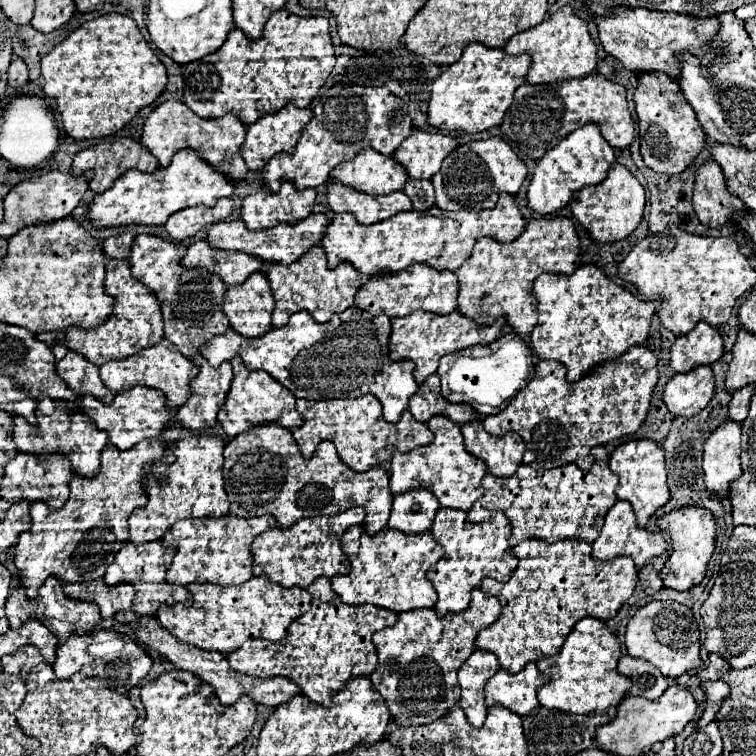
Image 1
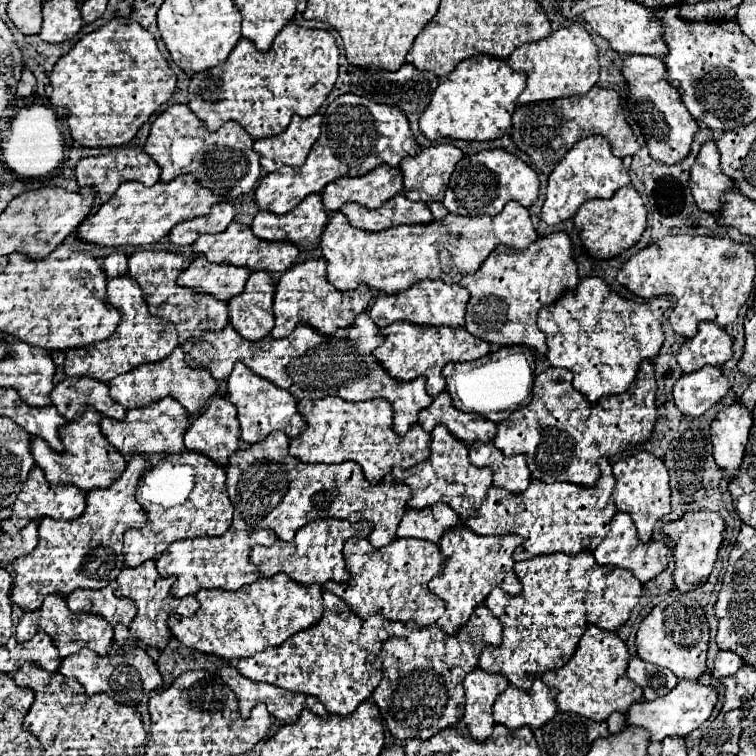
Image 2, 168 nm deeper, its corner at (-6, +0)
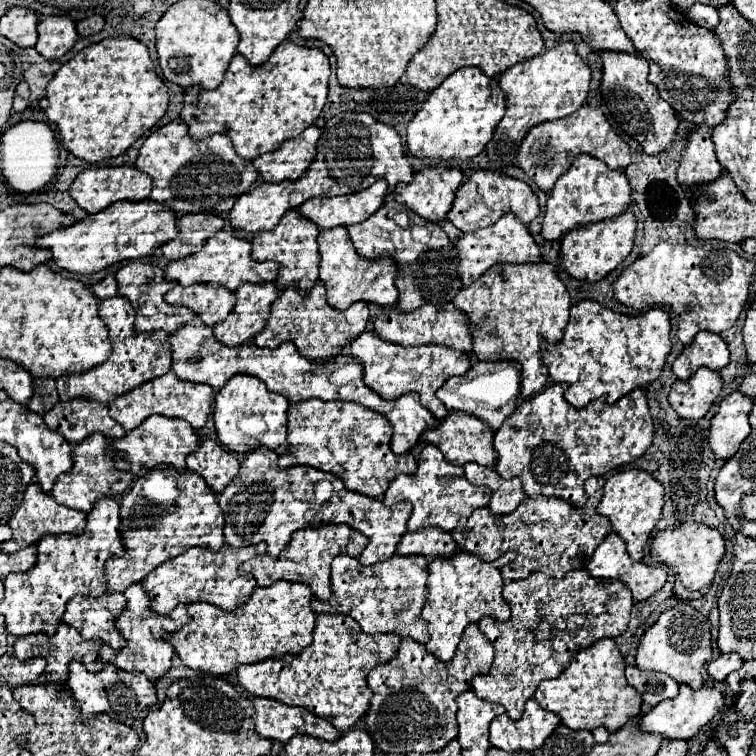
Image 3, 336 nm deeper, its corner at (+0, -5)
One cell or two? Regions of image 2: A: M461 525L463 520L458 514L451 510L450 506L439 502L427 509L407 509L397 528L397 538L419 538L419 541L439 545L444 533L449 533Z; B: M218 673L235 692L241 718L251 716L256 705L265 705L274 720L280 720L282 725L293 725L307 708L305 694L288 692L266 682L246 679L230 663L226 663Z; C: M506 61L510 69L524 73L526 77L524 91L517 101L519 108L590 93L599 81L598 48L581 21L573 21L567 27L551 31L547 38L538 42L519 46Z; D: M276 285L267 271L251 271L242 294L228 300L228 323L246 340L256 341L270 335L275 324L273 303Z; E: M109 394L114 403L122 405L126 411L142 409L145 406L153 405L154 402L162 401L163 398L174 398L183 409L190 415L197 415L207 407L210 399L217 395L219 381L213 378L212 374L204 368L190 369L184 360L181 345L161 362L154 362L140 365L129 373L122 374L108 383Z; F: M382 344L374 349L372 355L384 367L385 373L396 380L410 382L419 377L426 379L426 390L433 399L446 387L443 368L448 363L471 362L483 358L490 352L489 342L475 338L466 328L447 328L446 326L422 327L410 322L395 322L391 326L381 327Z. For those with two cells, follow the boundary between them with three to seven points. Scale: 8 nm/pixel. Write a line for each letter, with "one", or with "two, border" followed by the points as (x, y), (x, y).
A: one
B: one
C: one
D: one
E: one
F: one

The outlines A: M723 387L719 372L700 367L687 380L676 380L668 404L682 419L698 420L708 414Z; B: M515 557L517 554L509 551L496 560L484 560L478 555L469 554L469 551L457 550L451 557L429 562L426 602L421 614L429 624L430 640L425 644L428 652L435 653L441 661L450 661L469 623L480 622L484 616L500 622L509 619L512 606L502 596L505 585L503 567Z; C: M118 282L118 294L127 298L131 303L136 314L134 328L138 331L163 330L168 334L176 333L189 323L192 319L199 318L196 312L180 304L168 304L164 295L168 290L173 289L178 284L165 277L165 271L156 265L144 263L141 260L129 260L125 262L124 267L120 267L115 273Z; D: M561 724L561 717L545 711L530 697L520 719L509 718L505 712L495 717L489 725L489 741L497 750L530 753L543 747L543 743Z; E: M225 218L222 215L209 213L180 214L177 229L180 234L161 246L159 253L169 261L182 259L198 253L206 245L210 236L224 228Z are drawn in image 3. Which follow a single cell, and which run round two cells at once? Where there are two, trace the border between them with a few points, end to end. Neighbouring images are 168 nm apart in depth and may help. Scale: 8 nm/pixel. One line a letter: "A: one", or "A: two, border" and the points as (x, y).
A: one
B: one
C: one
D: one
E: one

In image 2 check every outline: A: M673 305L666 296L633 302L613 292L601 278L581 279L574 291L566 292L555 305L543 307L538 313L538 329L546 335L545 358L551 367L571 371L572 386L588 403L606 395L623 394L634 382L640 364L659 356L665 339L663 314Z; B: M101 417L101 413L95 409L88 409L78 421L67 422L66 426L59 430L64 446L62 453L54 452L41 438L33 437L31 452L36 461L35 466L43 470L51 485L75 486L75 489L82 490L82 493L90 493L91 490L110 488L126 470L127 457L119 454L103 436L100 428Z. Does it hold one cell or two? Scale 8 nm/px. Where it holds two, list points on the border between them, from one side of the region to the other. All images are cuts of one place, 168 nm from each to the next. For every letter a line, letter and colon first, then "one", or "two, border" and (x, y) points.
A: one
B: one

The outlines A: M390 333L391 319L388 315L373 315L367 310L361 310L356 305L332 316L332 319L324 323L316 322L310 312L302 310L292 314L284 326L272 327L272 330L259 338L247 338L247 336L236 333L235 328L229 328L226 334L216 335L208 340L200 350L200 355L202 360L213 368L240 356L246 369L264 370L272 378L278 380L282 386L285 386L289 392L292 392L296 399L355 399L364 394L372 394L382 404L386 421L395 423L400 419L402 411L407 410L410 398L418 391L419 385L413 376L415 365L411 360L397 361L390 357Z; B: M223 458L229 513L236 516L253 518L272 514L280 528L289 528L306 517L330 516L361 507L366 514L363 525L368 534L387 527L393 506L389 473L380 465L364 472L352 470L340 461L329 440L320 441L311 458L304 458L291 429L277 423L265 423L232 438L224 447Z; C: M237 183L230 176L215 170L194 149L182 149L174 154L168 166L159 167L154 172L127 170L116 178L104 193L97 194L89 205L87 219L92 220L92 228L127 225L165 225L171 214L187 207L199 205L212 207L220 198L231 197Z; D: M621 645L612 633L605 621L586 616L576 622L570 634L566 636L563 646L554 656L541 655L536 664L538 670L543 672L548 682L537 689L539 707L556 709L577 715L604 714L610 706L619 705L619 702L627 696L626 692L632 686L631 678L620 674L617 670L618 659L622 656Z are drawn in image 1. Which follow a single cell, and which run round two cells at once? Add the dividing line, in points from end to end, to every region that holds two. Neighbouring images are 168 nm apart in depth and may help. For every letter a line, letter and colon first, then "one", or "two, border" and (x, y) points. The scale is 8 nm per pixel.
A: one
B: one
C: one
D: one

